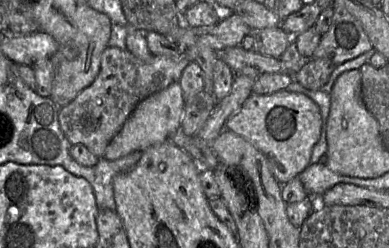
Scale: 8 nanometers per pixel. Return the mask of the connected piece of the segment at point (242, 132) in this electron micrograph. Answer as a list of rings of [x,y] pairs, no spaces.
[[[286,90],[266,95],[251,94],[226,123],[226,129],[243,137],[266,157],[280,184],[286,184],[310,165],[321,128],[319,106],[302,93]]]

